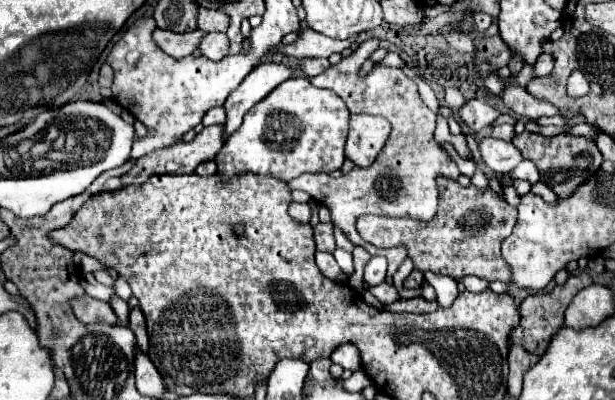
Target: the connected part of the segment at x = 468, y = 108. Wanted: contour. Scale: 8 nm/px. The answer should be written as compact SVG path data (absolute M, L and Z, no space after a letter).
M471 99L471 101L467 101L467 103L461 107L459 115L461 115L461 119L463 119L473 131L481 131L483 127L491 125L501 113L499 113L495 107L491 107L489 103L485 103L485 101Z

